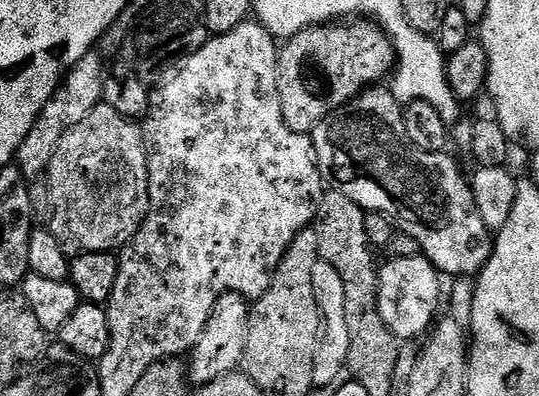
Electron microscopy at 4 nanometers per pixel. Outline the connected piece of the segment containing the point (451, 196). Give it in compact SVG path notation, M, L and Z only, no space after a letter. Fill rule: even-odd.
M385 88L362 90L345 106L333 110L313 131L311 137L317 153L317 163L326 187L343 192L355 200L361 209L386 214L400 233L412 236L418 242L421 254L442 275L476 276L493 254L494 235L483 224L479 208L475 208L475 196L467 174L457 167L449 152L432 154L409 145L403 140L407 124L403 124L405 111Z

